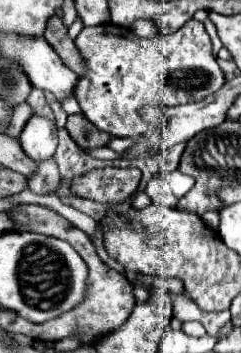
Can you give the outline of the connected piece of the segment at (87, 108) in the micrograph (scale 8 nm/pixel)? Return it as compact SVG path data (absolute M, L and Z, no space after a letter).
M189 19L179 31L171 35L155 35L151 39L141 39L135 33L131 33L125 27L119 25L97 25L97 27L85 27L77 39L75 39L77 51L83 59L85 73L79 77L79 105L83 109L83 115L99 129L107 131L113 137L135 137L149 130L149 124L145 122L139 111L153 105L153 107L175 107L185 105L193 101L201 101L207 95L219 91L225 83L225 77L211 53L211 39L203 27L201 21Z

